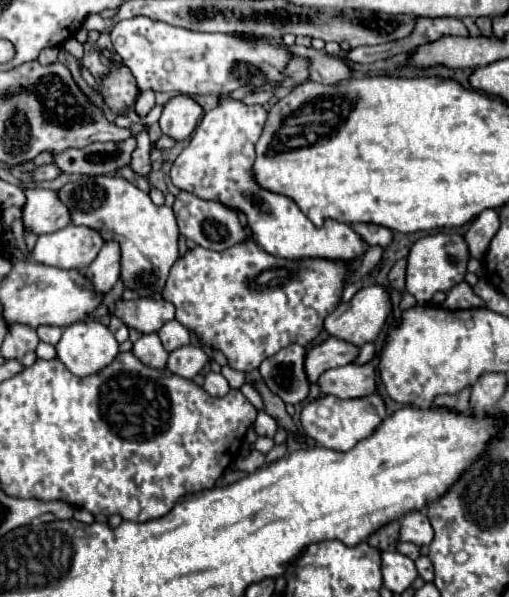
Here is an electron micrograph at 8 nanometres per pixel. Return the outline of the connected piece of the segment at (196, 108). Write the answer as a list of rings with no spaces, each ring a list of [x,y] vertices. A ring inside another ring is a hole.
[[[175,96],[173,100],[169,100],[165,104],[165,110],[159,118],[161,132],[165,136],[173,138],[175,142],[183,142],[195,130],[201,114],[203,114],[203,110],[193,98]]]

